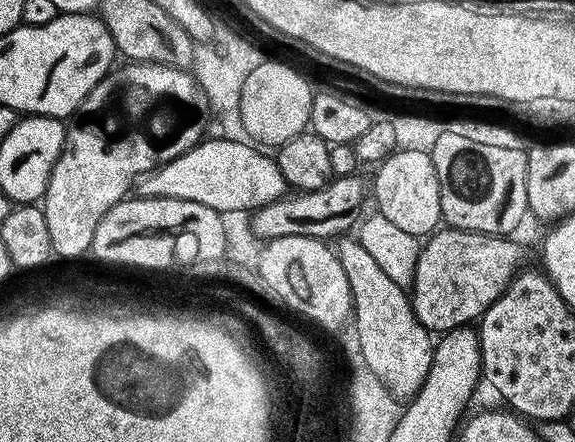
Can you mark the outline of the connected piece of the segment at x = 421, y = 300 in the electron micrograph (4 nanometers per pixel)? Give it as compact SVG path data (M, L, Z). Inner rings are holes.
M443 227L435 231L421 245L418 260L415 262L414 278L408 287L409 301L415 317L431 333L441 334L454 328L470 326L475 323L504 294L504 290L519 271L522 248L514 238L489 236L472 230Z

